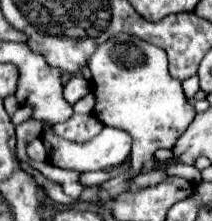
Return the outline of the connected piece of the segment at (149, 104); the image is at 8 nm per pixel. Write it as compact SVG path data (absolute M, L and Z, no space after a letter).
M113 34L97 46L89 56L87 66L91 70L91 92L95 96L93 114L111 128L121 128L131 134L131 170L99 186L103 202L123 192L127 180L143 166L153 162L153 154L159 148L175 146L175 138L183 134L195 116L195 108L187 102L181 82L167 70L167 56L163 48L153 46L131 34Z

